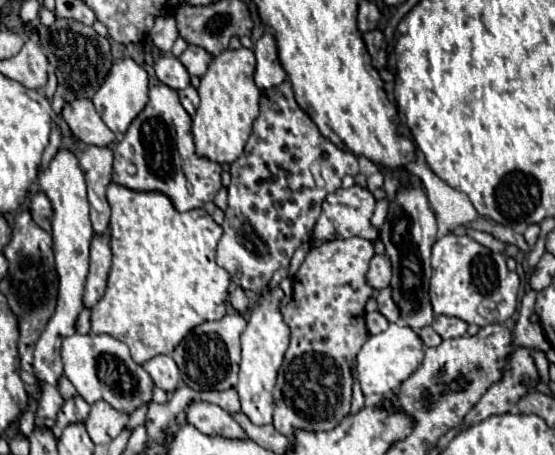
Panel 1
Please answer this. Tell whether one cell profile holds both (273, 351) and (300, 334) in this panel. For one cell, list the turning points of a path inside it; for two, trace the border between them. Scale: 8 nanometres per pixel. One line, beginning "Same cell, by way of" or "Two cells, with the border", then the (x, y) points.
Two cells, with the border (272, 424), (272, 414), (274, 411), (272, 394), (274, 393), (278, 372), (288, 347), (288, 338), (290, 337), (289, 328), (281, 315), (281, 308)

